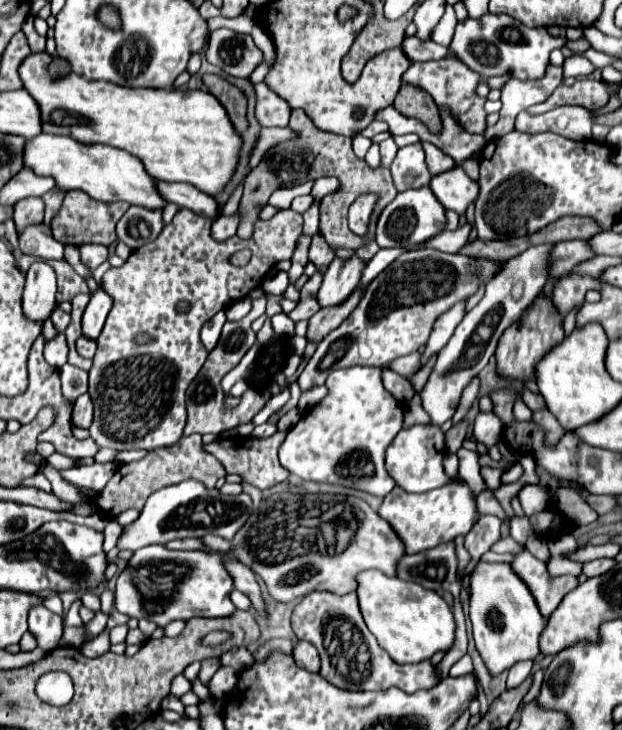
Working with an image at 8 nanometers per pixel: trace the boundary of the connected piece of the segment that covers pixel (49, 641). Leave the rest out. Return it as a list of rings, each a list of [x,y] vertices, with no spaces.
[[[34,606],[28,614],[28,630],[38,638],[38,646],[46,652],[54,650],[62,636],[62,618],[44,606]]]

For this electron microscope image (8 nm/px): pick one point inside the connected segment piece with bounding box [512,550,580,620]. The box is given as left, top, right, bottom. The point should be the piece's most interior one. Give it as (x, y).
(547, 591)

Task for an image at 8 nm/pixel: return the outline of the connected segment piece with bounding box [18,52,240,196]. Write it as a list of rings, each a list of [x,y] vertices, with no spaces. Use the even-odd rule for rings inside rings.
[[[28,54],[18,68],[24,90],[40,106],[42,132],[72,136],[84,144],[108,144],[144,162],[144,170],[156,180],[186,182],[214,196],[230,180],[240,136],[232,128],[226,110],[204,90],[154,90],[126,88],[104,80],[84,80],[70,72],[58,80],[48,74],[52,56]]]

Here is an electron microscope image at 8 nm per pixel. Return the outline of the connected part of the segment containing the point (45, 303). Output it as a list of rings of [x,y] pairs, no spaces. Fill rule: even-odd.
[[[36,262],[26,272],[26,288],[22,296],[22,310],[30,322],[46,322],[56,306],[56,274],[44,264]]]

